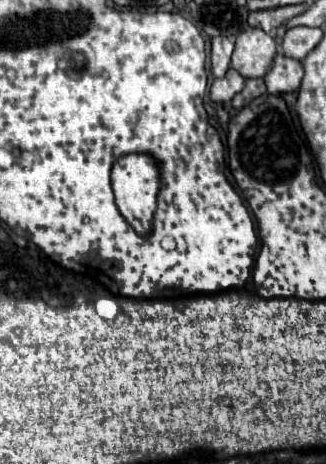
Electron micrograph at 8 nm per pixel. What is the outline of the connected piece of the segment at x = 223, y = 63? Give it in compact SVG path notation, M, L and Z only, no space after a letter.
M226 36L212 38L212 74L216 78L224 76L230 68L230 56L232 56L234 44Z

